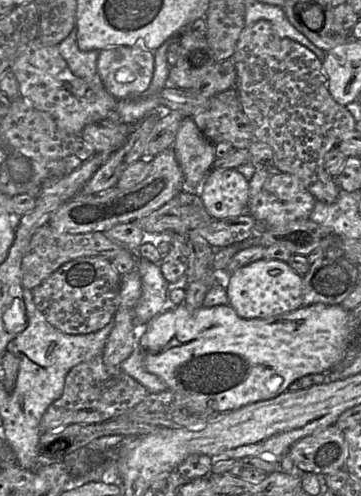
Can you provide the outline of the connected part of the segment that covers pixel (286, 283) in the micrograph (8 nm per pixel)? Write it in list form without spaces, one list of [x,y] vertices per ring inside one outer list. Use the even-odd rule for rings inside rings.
[[[261,259],[225,274],[229,305],[245,319],[270,318],[303,306],[303,276],[281,260]]]

